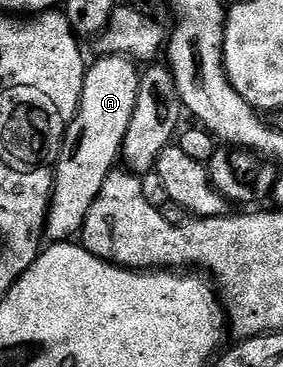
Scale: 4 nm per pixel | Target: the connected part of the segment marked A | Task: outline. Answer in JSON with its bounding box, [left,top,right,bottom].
[45,54,140,243]

